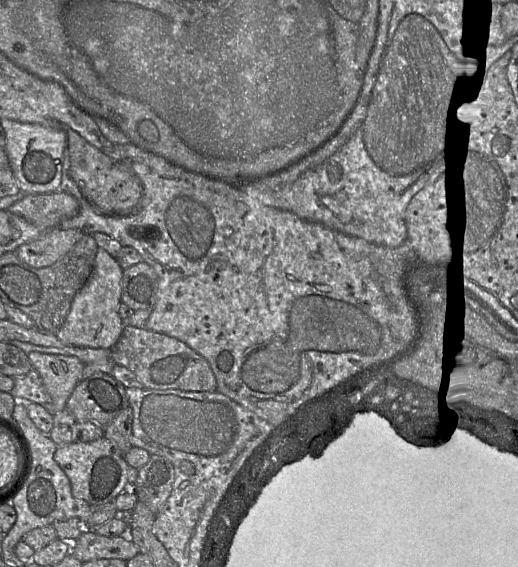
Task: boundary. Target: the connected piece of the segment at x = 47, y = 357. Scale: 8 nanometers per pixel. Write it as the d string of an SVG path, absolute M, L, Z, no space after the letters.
M29 352L27 356L51 397L48 410L53 414L65 409L74 388L82 380L85 364L77 357L60 354Z

